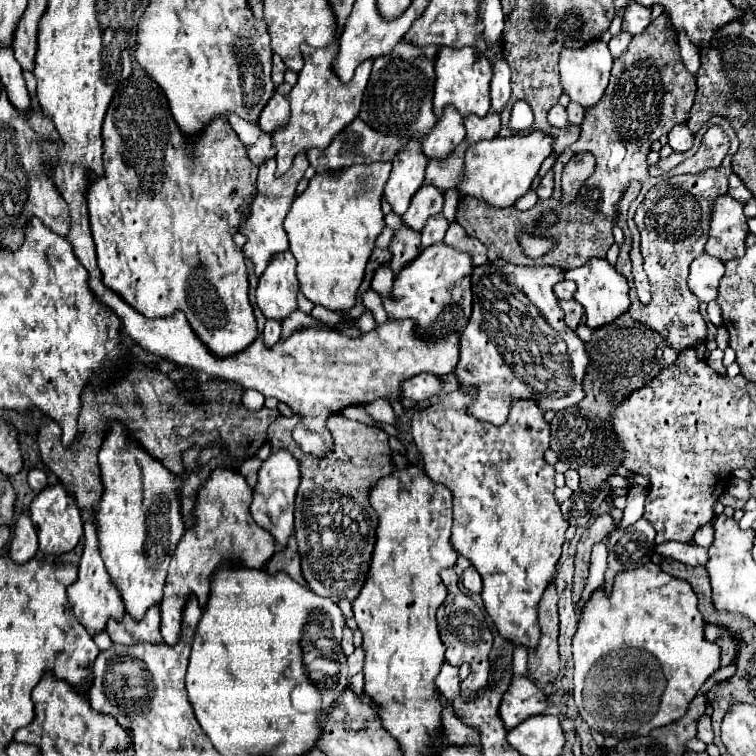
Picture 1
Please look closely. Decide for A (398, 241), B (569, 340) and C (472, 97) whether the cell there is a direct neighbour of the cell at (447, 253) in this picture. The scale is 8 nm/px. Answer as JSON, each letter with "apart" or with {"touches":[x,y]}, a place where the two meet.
{"A":{"touches":[409,262]},"B":{"touches":[472,301]},"C":"apart"}

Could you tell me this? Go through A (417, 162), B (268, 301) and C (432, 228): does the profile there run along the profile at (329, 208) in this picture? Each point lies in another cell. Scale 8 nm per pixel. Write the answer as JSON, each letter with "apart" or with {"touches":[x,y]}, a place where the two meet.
{"A":{"touches":[387,178]},"B":{"touches":[296,267]},"C":"apart"}

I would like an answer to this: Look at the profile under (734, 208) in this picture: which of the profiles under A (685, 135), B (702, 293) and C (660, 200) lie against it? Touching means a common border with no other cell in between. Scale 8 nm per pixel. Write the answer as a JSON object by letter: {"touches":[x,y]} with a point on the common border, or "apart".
{"A":"apart","B":{"touches":[713,256]},"C":{"touches":[709,219]}}

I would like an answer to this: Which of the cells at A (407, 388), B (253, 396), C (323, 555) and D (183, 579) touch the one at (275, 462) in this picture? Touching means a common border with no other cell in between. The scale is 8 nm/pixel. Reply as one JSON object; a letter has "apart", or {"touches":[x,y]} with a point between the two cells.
{"A":"apart","B":"apart","C":{"touches":[299,482]},"D":{"touches":[259,524]}}

